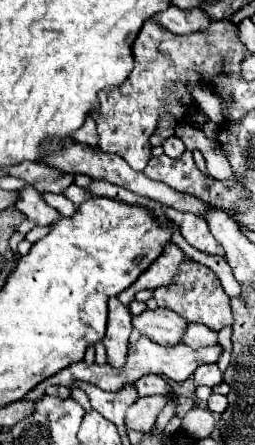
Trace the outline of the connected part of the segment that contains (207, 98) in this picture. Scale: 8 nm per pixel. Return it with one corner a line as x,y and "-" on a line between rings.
189,86
189,92
191,96
197,100
199,108
215,122
215,124
221,124
223,122
223,116
221,116
221,104
219,104
219,98
209,90
209,88
199,88
199,86

